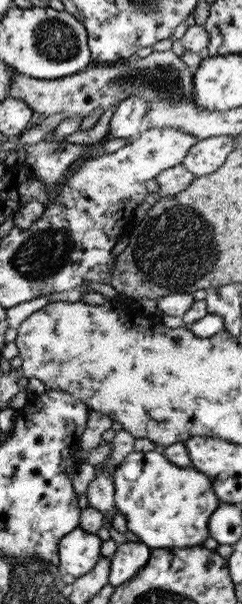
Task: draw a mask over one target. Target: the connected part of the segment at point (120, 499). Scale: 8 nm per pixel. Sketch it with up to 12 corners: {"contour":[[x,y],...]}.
{"contour":[[156,451],[115,468],[114,503],[152,549],[202,546],[209,477]]}

